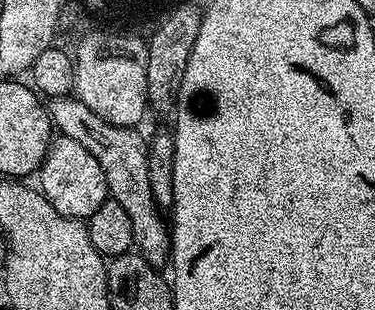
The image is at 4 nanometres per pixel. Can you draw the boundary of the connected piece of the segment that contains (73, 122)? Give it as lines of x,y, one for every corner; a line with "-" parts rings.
74,95
53,98
49,102
48,112
51,126
61,136
76,139
80,147
88,147
88,151
96,155
96,163
100,163
104,171
109,196
124,207
132,222
137,252
149,265
162,267
162,264
167,264
170,261
170,229
167,218
166,221
162,218
165,217
163,210
159,209
156,199
152,199
152,183
148,183
147,138
142,138
137,128
110,125

